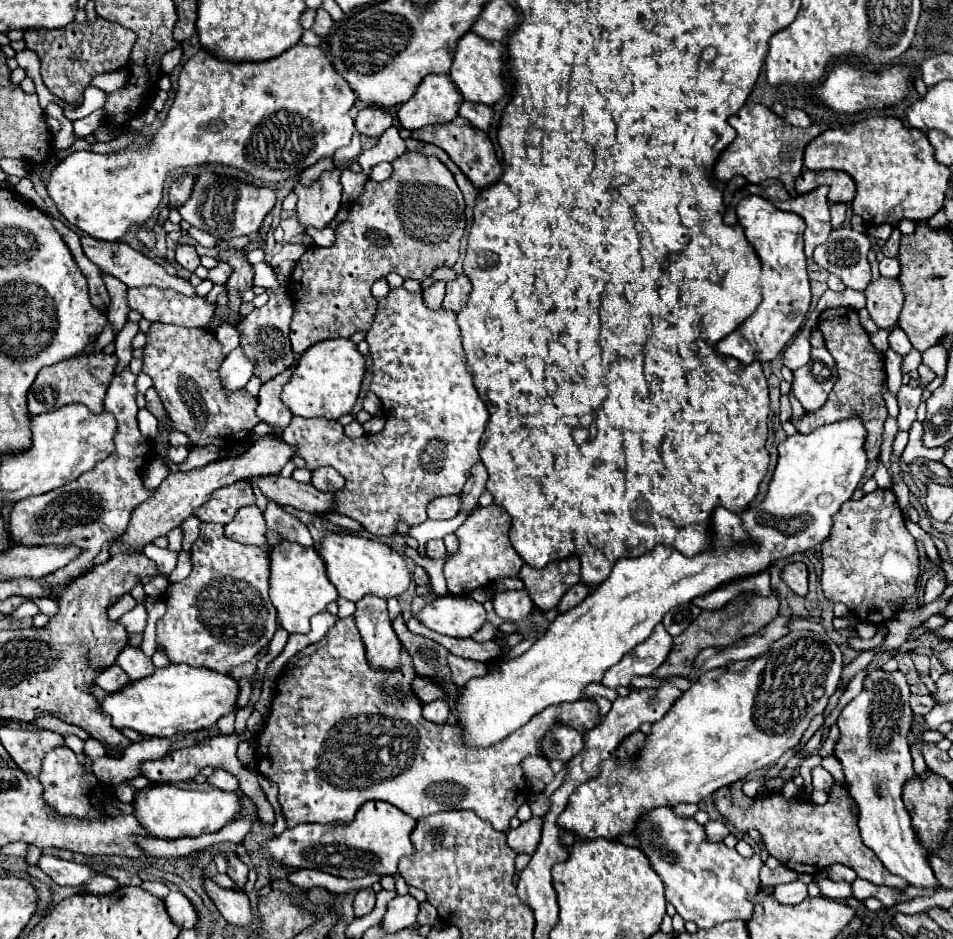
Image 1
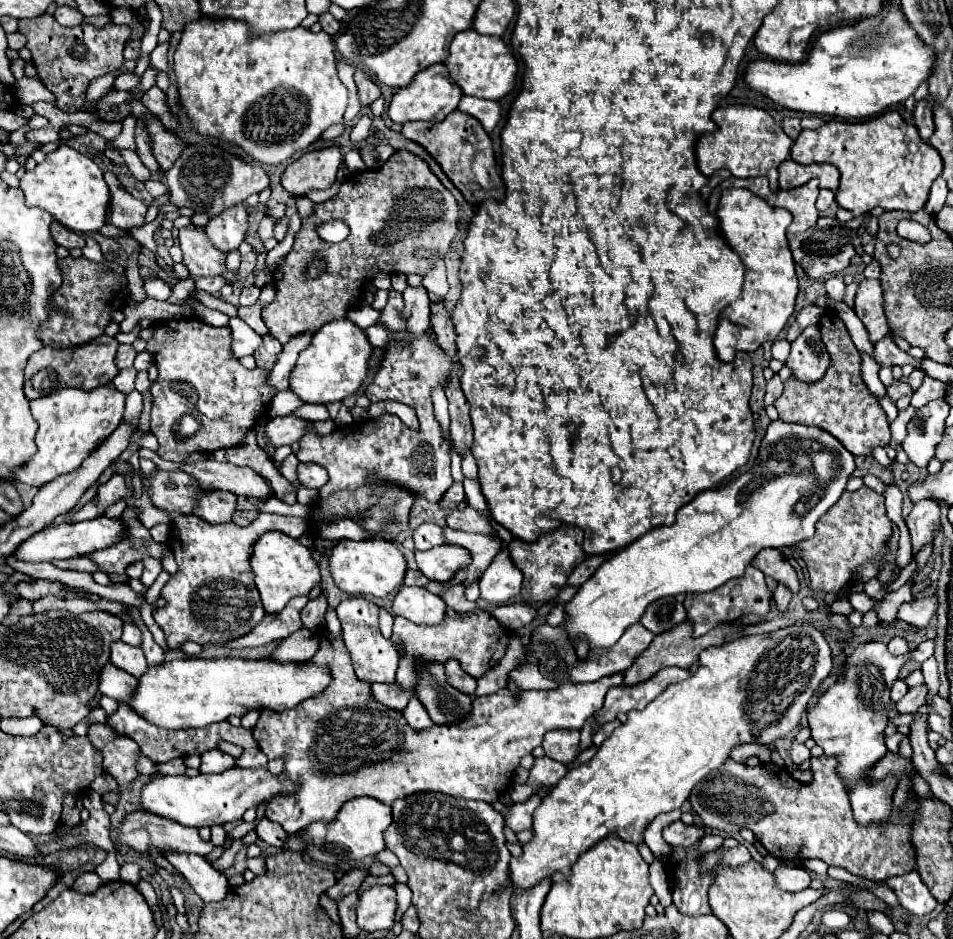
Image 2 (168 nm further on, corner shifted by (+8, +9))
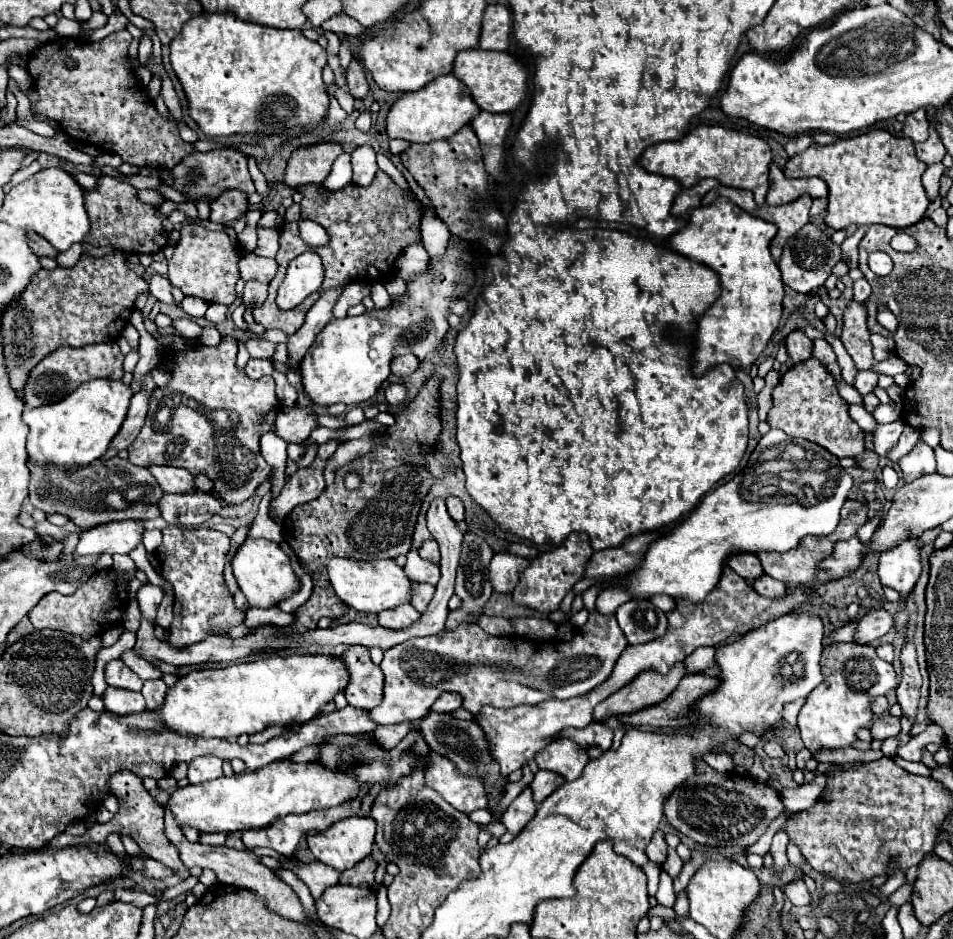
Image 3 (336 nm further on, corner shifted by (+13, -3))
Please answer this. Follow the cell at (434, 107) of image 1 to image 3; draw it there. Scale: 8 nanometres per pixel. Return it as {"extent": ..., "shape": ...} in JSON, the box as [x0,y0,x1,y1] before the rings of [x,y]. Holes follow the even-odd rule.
{"extent":[387,75,479,143],"shape":[[[445,75],[433,79],[433,83],[425,85],[415,93],[405,93],[387,115],[387,135],[391,139],[405,139],[411,143],[429,143],[439,139],[449,139],[461,127],[469,125],[469,121],[479,115],[479,105],[473,101],[469,89],[455,77]]]}

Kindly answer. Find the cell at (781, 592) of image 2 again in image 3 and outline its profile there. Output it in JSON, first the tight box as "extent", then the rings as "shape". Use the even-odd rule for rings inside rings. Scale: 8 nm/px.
{"extent":[753,575,785,599],"shape":[[[761,575],[753,581],[753,587],[769,599],[781,599],[781,595],[785,595],[785,583],[769,577],[769,575]]]}

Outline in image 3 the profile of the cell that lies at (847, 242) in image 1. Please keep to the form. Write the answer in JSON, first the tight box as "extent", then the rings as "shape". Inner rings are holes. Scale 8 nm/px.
{"extent":[779,223,841,293],"shape":[[[807,223],[801,231],[797,231],[785,245],[783,245],[783,257],[779,263],[783,283],[789,285],[797,293],[809,293],[813,289],[819,289],[825,279],[831,275],[833,265],[841,259],[841,247],[835,245],[821,229],[817,229],[813,223]]]}

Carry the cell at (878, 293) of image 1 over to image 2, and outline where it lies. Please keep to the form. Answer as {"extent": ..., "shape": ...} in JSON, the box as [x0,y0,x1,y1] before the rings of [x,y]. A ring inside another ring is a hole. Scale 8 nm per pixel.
{"extent":[854,279,890,343],"shape":[[[864,279],[858,285],[854,311],[866,325],[872,343],[880,341],[884,335],[890,333],[888,319],[884,315],[884,291],[880,279]]]}

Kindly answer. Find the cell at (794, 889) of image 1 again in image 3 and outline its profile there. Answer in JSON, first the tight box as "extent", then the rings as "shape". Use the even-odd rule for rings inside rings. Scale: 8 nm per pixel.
{"extent":[785,879,811,907],"shape":[[[801,879],[791,881],[791,883],[785,887],[785,897],[787,897],[793,905],[797,905],[797,907],[809,905],[809,901],[811,901],[811,895],[809,895],[809,891],[807,891],[807,887],[805,887],[805,883],[803,883]]]}

